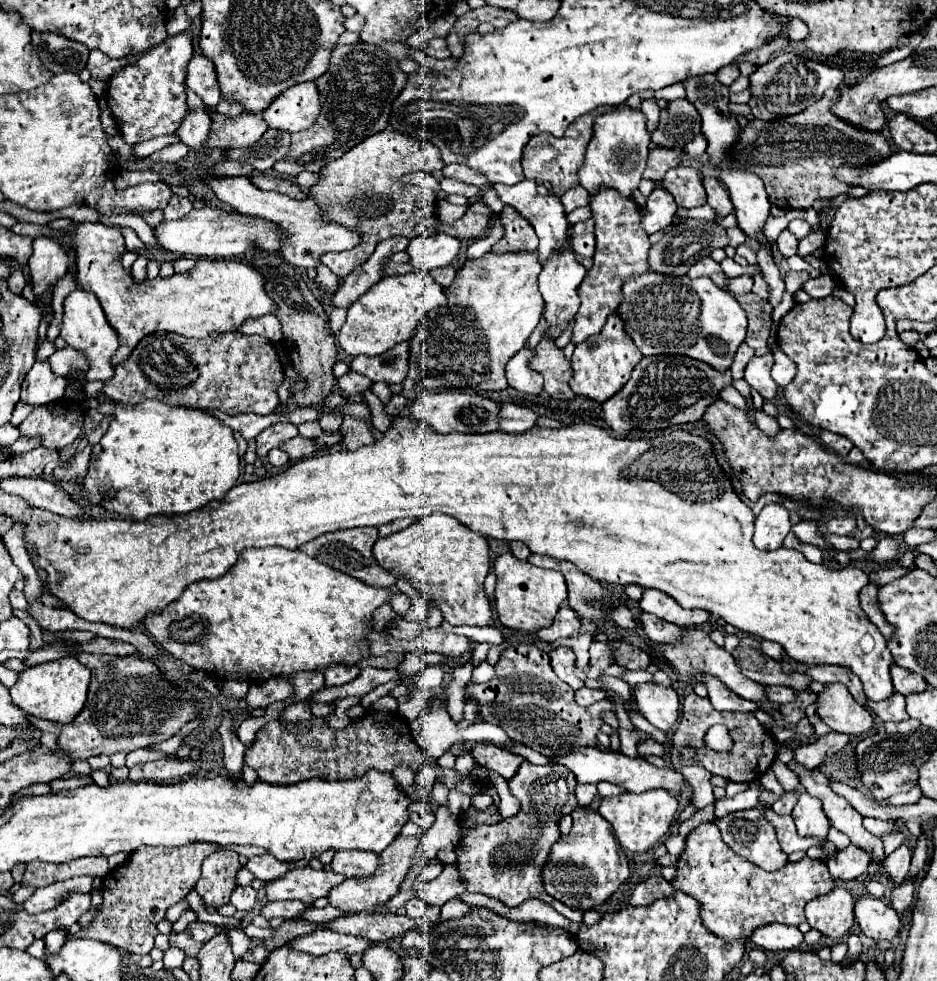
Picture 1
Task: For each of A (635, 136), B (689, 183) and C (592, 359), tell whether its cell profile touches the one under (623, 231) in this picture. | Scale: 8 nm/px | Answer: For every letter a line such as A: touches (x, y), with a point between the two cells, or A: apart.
A: touches (611, 187)
B: apart
C: touches (599, 332)

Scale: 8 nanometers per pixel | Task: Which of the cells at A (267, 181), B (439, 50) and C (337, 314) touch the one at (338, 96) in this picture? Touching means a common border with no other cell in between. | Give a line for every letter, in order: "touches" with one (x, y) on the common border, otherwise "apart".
A: touches (283, 176)
B: apart
C: apart

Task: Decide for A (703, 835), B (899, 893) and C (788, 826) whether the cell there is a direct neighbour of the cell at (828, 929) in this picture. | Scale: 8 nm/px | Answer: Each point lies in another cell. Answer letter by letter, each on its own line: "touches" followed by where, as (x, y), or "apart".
A: touches (813, 899)
B: apart
C: apart

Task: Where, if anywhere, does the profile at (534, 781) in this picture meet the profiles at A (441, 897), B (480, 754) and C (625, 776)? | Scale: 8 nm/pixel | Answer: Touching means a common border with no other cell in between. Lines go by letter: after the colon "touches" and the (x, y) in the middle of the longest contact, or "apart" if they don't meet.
A: touches (462, 876)
B: touches (517, 771)
C: touches (569, 769)

